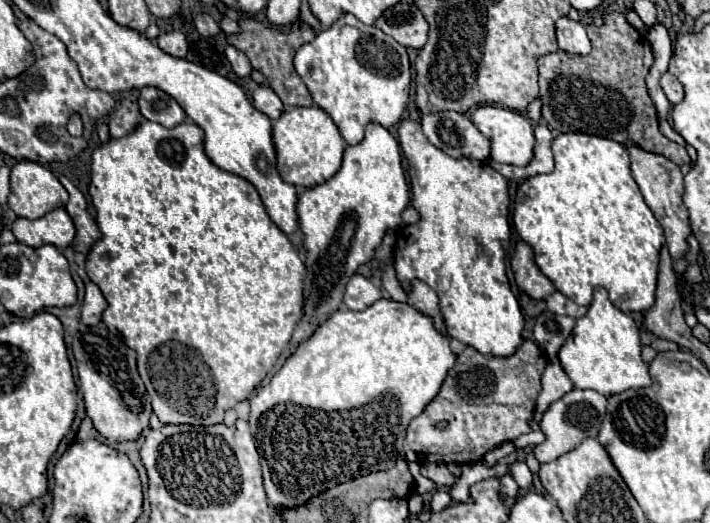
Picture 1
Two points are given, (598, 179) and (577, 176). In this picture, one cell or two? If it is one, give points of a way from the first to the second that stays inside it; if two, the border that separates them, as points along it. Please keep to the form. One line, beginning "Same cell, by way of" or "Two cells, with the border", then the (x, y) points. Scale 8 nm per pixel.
Same cell, by way of (588, 169)

